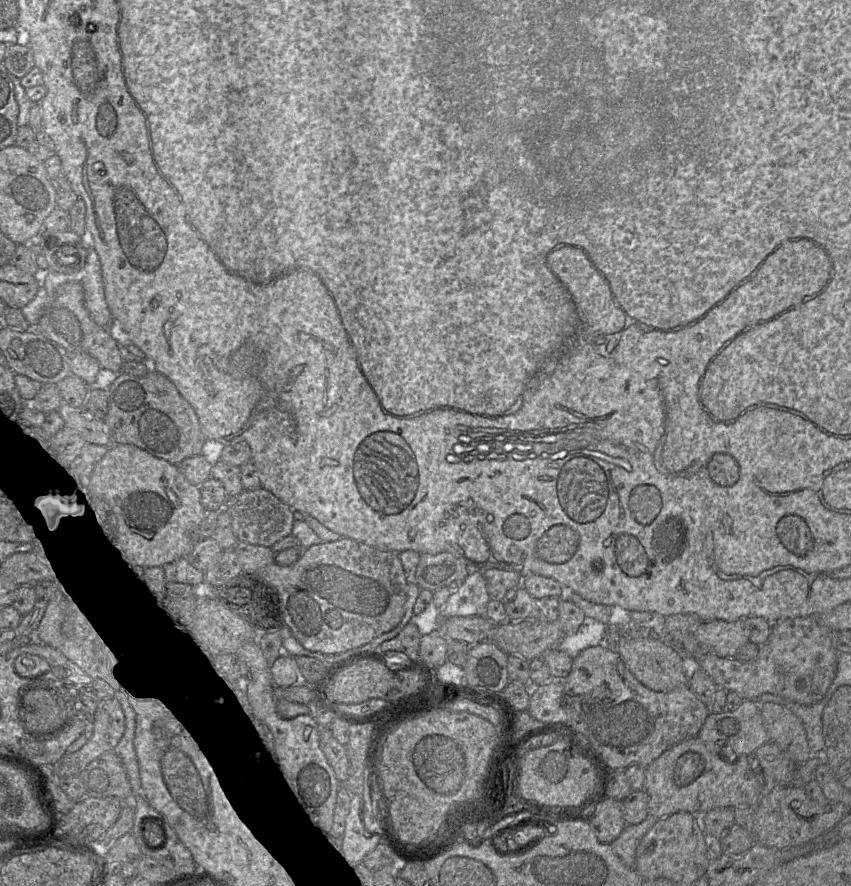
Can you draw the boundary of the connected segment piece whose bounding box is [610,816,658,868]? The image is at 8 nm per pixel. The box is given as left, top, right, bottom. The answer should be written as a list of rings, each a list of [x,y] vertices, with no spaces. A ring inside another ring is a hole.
[[[648,816],[639,824],[626,825],[621,834],[610,843],[612,851],[627,867],[634,868],[637,845],[657,820],[655,817]]]

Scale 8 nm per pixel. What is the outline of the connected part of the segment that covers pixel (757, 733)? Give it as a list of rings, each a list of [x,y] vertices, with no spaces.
[[[743,700],[739,707],[732,711],[709,713],[697,737],[725,759],[752,756],[759,747],[769,742],[760,713],[760,704],[754,700]]]

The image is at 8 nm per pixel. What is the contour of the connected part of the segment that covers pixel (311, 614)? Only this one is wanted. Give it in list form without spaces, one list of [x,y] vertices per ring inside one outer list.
[[[350,538],[312,545],[294,564],[280,566],[273,562],[256,575],[277,591],[285,626],[312,652],[335,654],[361,647],[393,630],[405,615],[408,577],[398,553],[381,551]]]

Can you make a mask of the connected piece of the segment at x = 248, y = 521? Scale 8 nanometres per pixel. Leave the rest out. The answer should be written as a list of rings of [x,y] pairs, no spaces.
[[[262,487],[256,490],[243,490],[238,495],[228,497],[223,509],[230,514],[233,533],[241,542],[271,548],[292,533],[292,509]]]

